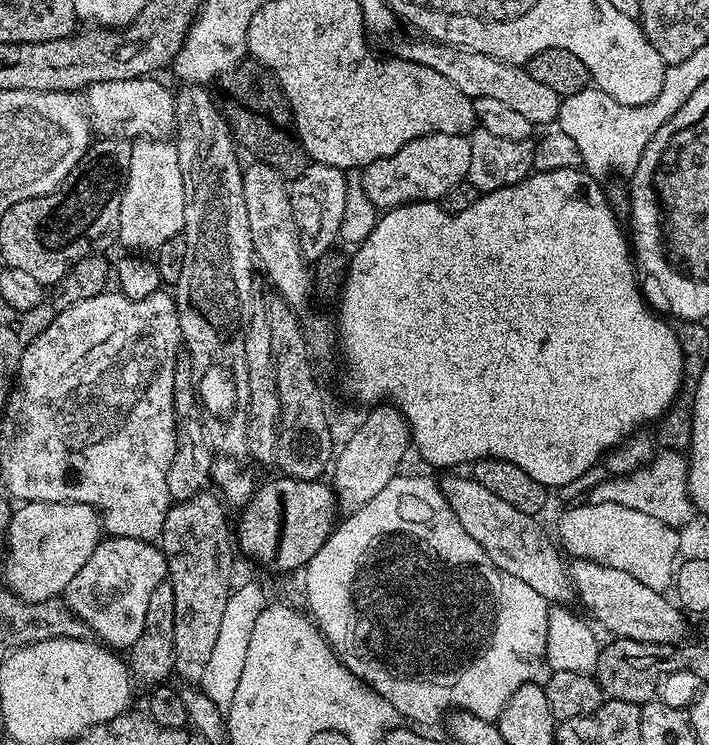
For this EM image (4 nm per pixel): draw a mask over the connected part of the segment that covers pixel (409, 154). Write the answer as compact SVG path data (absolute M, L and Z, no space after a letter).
M430 134L406 142L400 150L363 169L366 197L377 208L387 210L418 200L439 201L454 186L465 183L470 170L470 139L458 134Z

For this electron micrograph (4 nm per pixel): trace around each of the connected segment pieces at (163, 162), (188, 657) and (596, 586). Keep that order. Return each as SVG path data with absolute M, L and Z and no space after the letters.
M140 138L133 143L130 154L130 174L122 194L119 243L132 252L155 252L170 238L184 230L184 191L182 190L182 166L178 162L175 143L164 138Z
M203 490L190 499L177 501L168 509L166 520L163 522L163 534L160 547L167 559L168 583L174 590L174 654L175 666L173 673L180 676L186 684L198 684L206 670L207 660L214 650L215 640L218 639L219 627L222 626L223 611L234 581L234 538L230 536L228 518L223 501L210 491Z
M573 559L570 575L575 595L578 600L580 596L581 602L588 607L587 615L601 629L604 627L606 631L612 632L608 634L613 637L647 644L676 644L685 639L685 613L669 597L668 601L664 592L642 586L634 574L626 574L626 570L614 570L614 566L593 560Z

